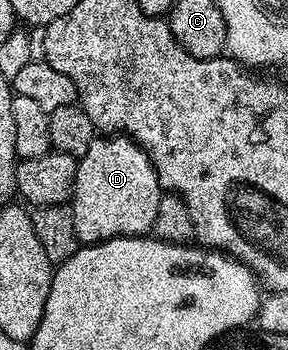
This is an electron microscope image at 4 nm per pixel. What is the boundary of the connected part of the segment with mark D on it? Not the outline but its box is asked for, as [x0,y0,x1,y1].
[70,135,164,245]

